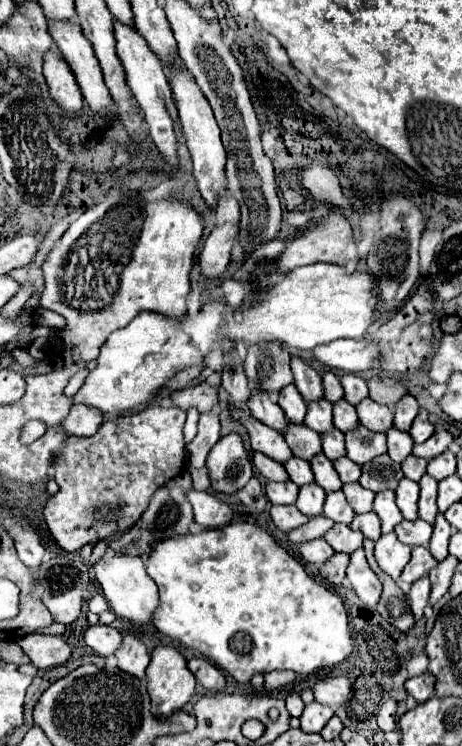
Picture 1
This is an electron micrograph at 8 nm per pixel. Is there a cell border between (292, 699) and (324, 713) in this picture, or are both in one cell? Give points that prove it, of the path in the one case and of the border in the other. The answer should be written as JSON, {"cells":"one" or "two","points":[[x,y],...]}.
{"cells":"two","points":[[299,718],[303,715],[306,705]]}

